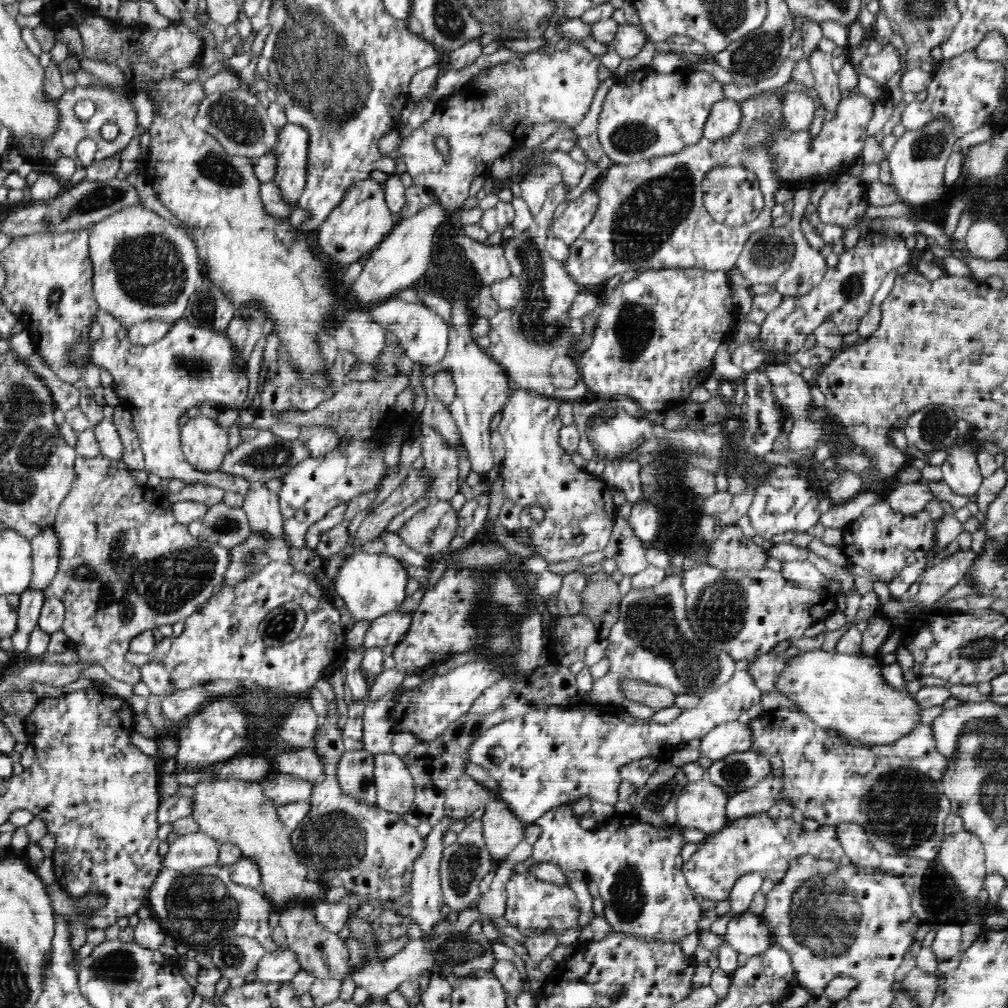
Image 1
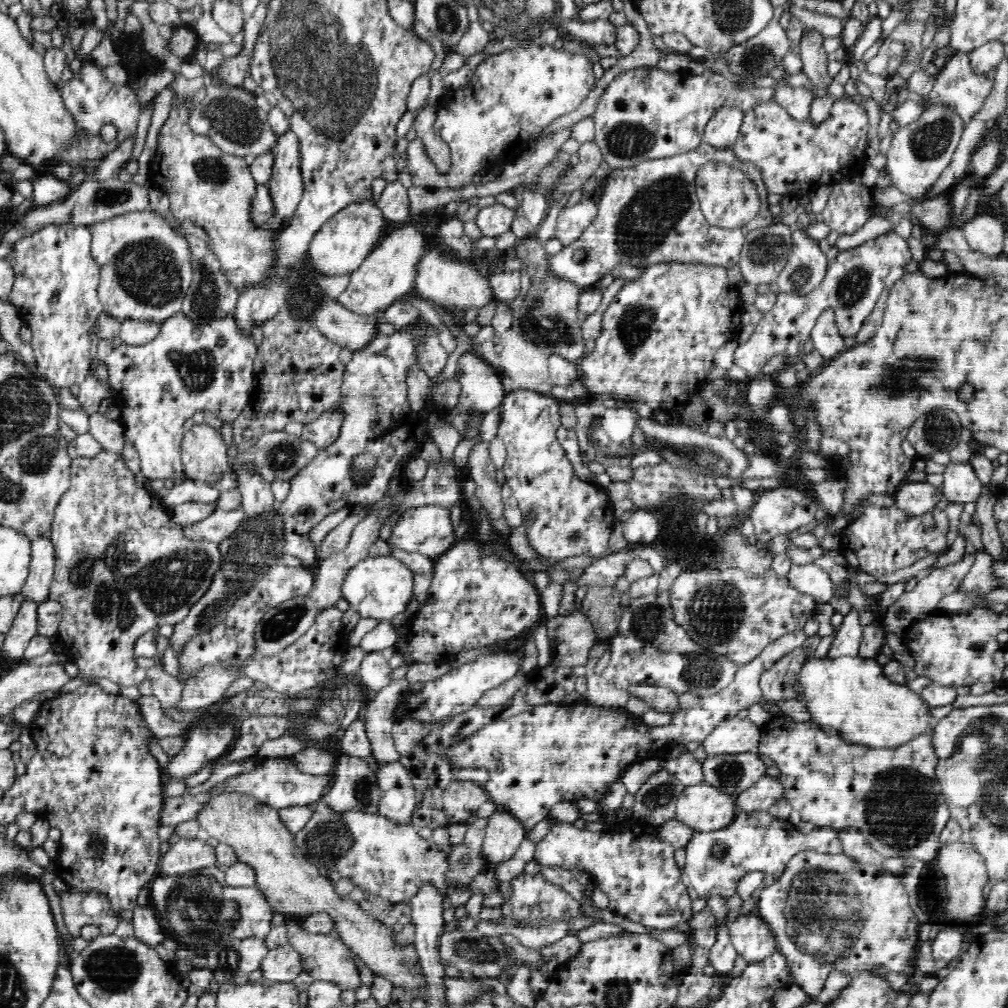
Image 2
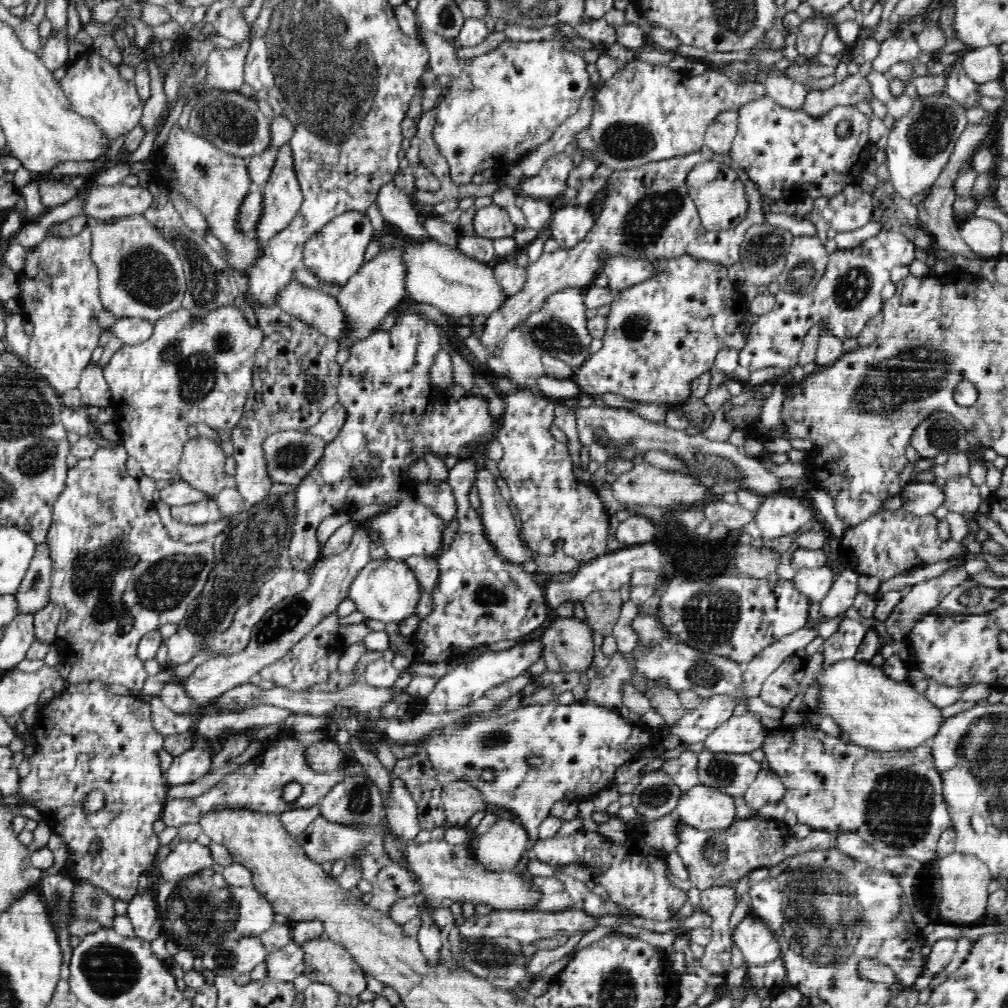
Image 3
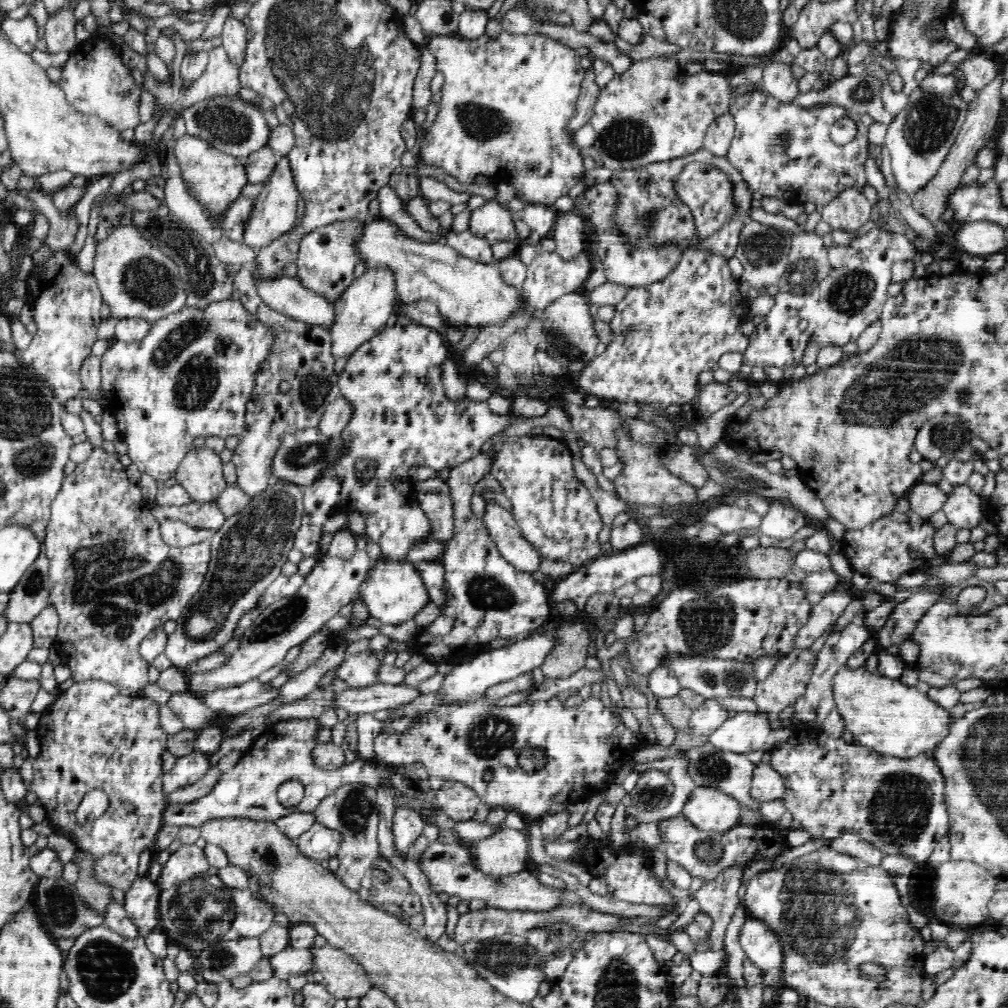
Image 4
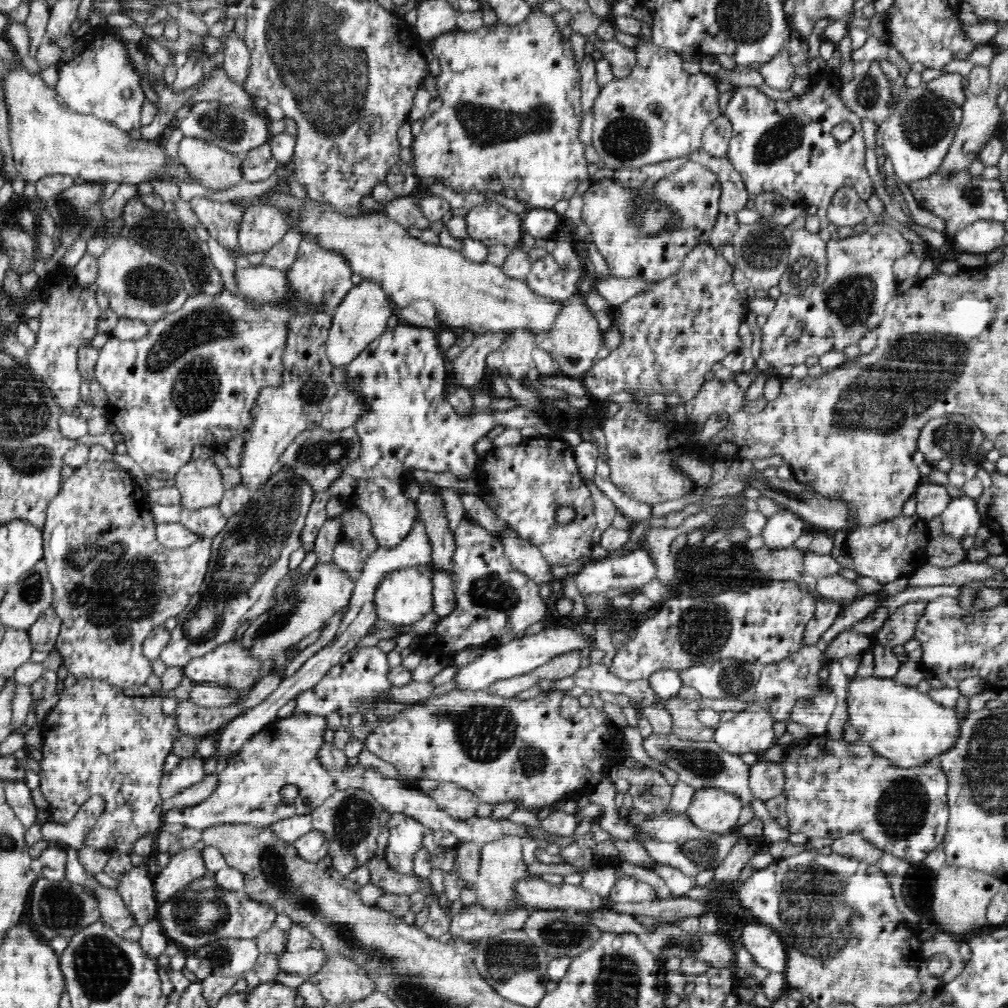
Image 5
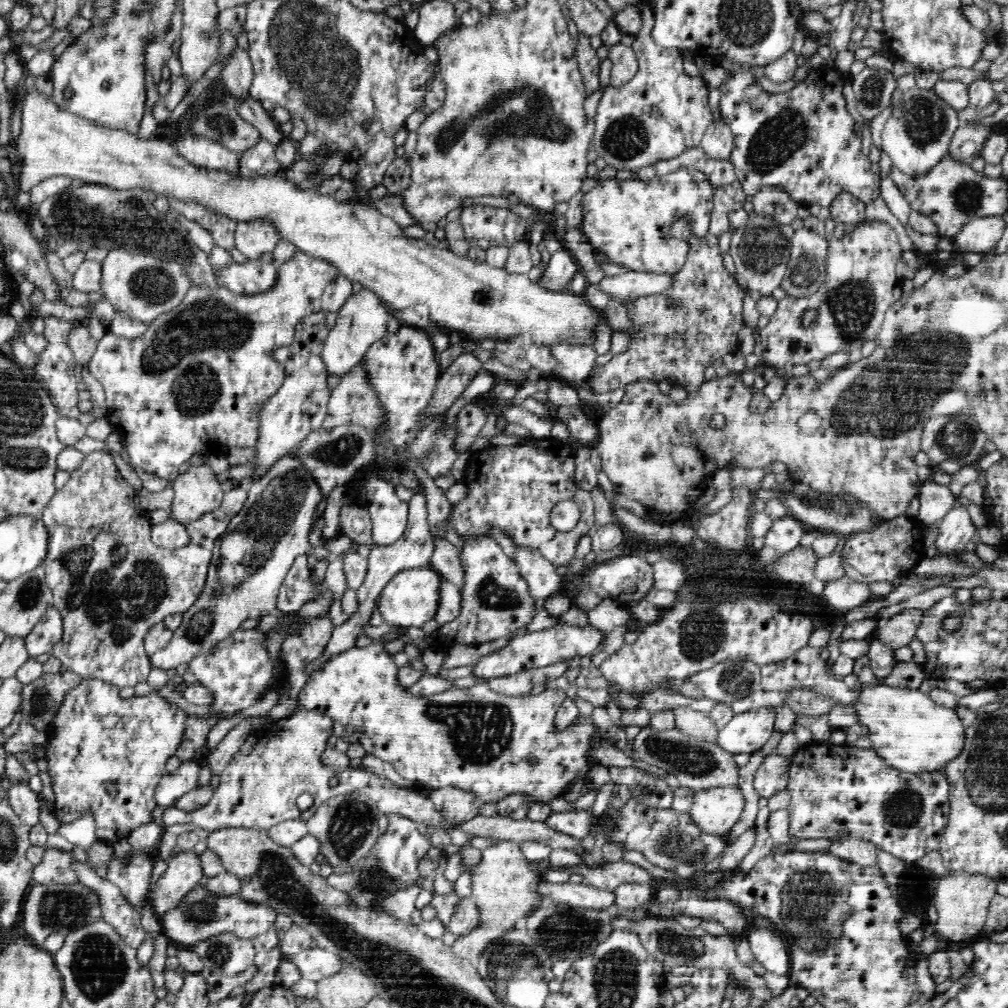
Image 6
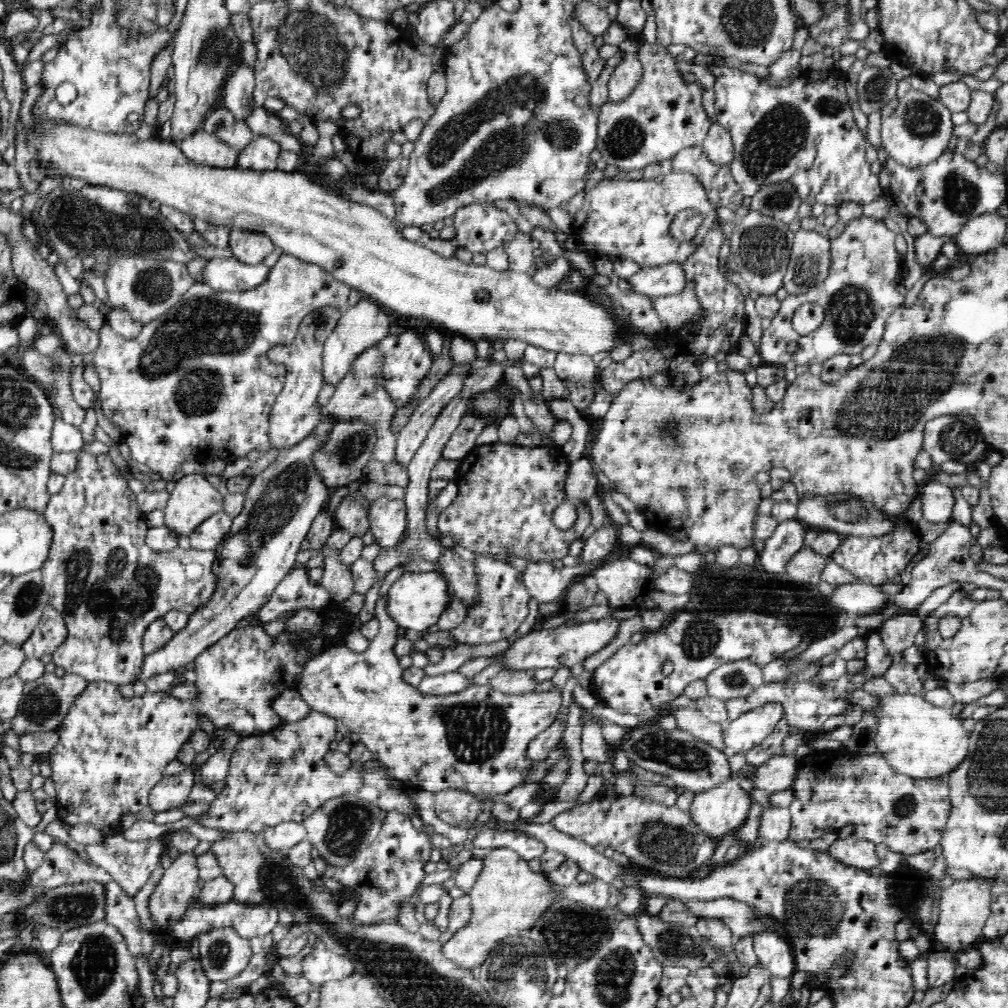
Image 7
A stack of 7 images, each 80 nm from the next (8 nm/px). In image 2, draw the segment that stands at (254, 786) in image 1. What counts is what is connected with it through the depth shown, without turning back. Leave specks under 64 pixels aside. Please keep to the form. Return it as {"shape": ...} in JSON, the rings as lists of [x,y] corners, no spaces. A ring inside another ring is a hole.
{"shape":[[[232,790],[210,794],[196,817],[203,836],[216,838],[218,842],[231,846],[237,860],[255,870],[256,887],[262,891],[274,913],[288,916],[291,913],[306,913],[307,917],[314,912],[327,912],[339,939],[354,955],[358,955],[374,975],[392,981],[395,988],[403,988],[412,997],[427,1000],[427,981],[414,943],[396,944],[395,934],[388,925],[364,911],[348,896],[338,895],[335,884],[327,875],[302,855],[294,835],[282,824],[276,808],[270,808],[264,801],[254,798],[253,794]]]}

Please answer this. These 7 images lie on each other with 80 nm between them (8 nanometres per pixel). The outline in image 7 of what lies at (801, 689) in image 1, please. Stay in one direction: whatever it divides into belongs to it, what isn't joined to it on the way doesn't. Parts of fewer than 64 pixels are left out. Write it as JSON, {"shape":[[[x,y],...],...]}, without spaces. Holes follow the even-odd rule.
{"shape":[[[898,693],[880,700],[882,708],[876,710],[875,738],[877,752],[884,754],[888,764],[898,773],[914,778],[945,778],[966,758],[969,732],[950,708],[924,702],[922,694]]]}

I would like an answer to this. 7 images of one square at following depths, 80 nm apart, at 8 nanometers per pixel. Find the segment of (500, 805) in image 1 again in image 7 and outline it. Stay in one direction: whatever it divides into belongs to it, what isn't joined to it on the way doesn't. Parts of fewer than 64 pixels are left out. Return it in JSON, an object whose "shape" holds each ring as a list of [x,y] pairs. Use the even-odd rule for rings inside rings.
{"shape":[[[512,848],[494,849],[484,857],[482,864],[482,870],[468,893],[472,909],[470,920],[443,944],[441,950],[448,960],[453,960],[462,968],[469,968],[475,976],[498,942],[508,936],[524,936],[558,898],[558,886],[544,872],[532,871],[527,860]]]}

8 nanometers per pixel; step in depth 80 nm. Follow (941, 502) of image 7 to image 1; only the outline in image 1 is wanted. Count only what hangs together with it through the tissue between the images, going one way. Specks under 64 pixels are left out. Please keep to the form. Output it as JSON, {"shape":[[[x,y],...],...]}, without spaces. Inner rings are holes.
{"shape":[[[920,482],[899,484],[895,489],[890,489],[883,498],[893,510],[904,515],[925,511],[925,507],[937,499],[926,483]]]}

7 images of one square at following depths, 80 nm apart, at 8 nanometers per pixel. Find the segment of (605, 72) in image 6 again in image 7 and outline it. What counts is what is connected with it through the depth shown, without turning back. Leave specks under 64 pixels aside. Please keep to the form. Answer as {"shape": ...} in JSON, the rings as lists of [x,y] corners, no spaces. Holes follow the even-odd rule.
{"shape":[[[618,52],[605,62],[606,67],[614,68],[608,84],[608,101],[620,103],[627,100],[641,84],[644,68],[636,57]]]}

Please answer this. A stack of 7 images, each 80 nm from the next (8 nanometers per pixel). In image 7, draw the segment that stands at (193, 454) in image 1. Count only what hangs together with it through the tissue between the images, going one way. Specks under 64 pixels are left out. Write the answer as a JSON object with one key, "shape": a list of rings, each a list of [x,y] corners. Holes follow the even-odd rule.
{"shape":[[[206,473],[185,474],[176,481],[175,488],[169,496],[168,504],[164,508],[164,523],[168,529],[172,529],[178,539],[189,537],[193,531],[206,521],[210,516],[223,511],[224,497],[205,477]]]}

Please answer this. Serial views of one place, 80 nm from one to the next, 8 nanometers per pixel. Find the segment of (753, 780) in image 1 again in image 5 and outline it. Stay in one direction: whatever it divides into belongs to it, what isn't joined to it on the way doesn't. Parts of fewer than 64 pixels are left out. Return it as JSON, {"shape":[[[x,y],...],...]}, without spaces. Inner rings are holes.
{"shape":[[[673,732],[667,735],[652,733],[645,739],[642,739],[642,746],[648,756],[664,766],[668,766],[678,773],[679,780],[686,782],[686,785],[692,786],[698,790],[700,788],[722,789],[724,792],[734,795],[740,799],[744,806],[751,805],[755,815],[763,822],[763,835],[768,837],[771,842],[788,840],[788,828],[782,828],[776,824],[774,817],[770,815],[768,809],[764,806],[764,801],[754,797],[749,788],[749,770],[750,765],[740,759],[740,755],[725,752],[712,741],[689,741],[676,737]]]}

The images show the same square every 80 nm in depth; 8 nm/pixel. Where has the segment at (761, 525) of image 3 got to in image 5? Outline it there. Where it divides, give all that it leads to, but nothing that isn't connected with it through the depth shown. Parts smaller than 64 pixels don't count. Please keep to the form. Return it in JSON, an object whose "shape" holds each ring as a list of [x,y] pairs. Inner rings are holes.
{"shape":[[[780,510],[770,517],[763,527],[762,536],[764,546],[774,550],[783,550],[793,547],[794,543],[804,532],[805,522],[791,511]]]}

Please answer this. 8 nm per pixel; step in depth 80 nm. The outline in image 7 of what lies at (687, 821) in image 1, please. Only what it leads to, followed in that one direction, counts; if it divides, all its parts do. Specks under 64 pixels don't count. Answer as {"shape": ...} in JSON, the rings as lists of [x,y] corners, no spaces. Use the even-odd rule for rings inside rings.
{"shape":[[[738,776],[726,779],[724,783],[700,792],[693,797],[688,813],[702,833],[708,836],[722,838],[727,832],[738,828],[749,815],[752,799],[744,788],[740,787]]]}

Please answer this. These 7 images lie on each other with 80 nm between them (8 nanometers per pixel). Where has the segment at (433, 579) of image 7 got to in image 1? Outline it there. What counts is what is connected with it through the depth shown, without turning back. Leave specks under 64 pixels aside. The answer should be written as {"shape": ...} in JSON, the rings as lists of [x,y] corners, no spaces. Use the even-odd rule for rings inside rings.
{"shape":[[[360,552],[354,557],[346,557],[335,574],[334,589],[344,600],[351,615],[359,620],[376,620],[402,604],[406,596],[409,574],[401,561],[383,554]]]}

